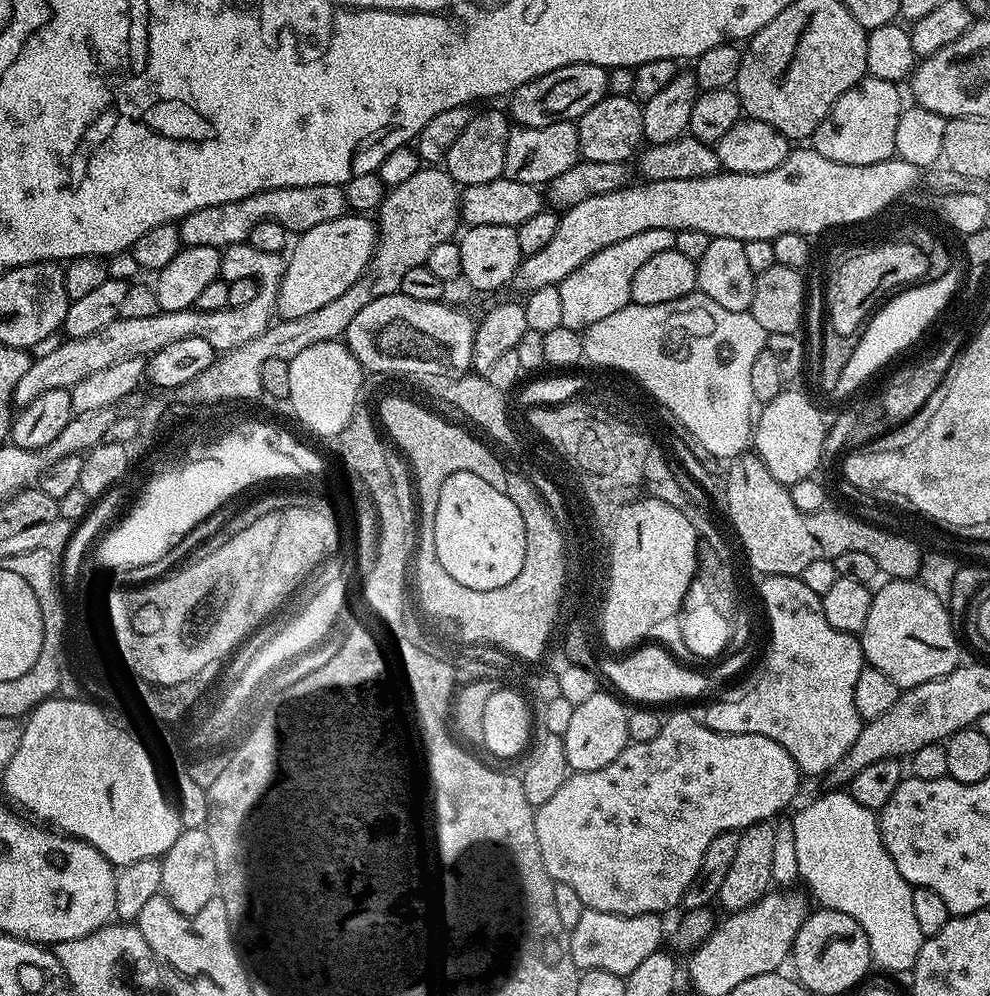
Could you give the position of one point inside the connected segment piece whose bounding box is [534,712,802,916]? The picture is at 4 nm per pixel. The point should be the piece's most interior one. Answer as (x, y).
(629, 838)

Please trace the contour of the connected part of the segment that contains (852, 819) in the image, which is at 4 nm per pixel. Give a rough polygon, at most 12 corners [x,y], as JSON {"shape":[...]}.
{"shape":[[828,790],[791,817],[799,879],[873,965],[925,941],[877,813]]}

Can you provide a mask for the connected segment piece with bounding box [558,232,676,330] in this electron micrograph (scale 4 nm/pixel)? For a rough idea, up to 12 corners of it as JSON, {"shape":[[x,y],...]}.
{"shape":[[643,232],[594,253],[558,286],[563,327],[625,308],[634,274],[675,248]]}

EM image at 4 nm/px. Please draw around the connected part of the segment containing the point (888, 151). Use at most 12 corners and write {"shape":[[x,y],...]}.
{"shape":[[865,75],[826,114],[811,147],[870,166],[896,156],[895,83]]}

